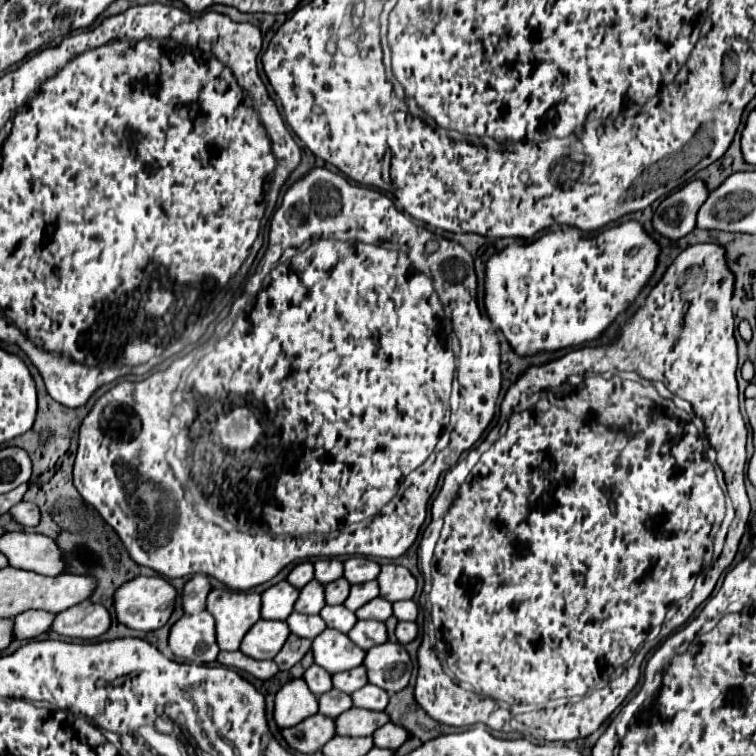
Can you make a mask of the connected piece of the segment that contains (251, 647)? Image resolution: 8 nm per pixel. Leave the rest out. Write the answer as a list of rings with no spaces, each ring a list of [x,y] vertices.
[[[260,619],[250,627],[246,637],[240,643],[240,651],[254,659],[274,659],[274,655],[282,649],[290,629],[284,621],[264,621]]]

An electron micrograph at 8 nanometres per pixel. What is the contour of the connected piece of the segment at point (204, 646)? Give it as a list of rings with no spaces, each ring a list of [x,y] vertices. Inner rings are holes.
[[[206,611],[196,615],[182,615],[168,633],[170,651],[178,659],[192,663],[212,663],[218,655],[214,639],[214,619]]]

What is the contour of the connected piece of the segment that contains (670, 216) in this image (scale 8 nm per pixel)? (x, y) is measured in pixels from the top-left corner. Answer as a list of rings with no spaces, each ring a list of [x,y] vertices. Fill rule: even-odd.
[[[692,181],[668,195],[652,215],[654,233],[672,241],[688,235],[694,229],[694,217],[706,195],[708,189],[702,181]]]

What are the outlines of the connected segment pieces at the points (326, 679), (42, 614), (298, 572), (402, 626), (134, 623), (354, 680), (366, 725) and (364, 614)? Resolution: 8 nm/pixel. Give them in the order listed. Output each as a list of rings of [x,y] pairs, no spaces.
[[[318,665],[308,667],[302,679],[306,681],[308,689],[310,689],[314,695],[322,695],[324,691],[330,691],[330,689],[332,689],[332,687],[330,687],[330,673],[324,671],[324,669],[318,667]]]
[[[24,611],[18,613],[12,623],[12,635],[14,639],[34,639],[40,633],[50,629],[50,623],[54,619],[54,613],[48,611]]]
[[[304,561],[304,563],[294,565],[294,569],[286,577],[286,581],[290,581],[290,585],[294,585],[298,589],[302,589],[312,579],[314,579],[314,567],[312,567],[310,561]]]
[[[398,621],[394,633],[396,633],[396,639],[398,639],[402,645],[406,645],[406,643],[410,643],[410,641],[416,637],[418,627],[416,627],[416,623],[410,623],[410,621]]]
[[[134,577],[114,591],[116,619],[118,619],[118,623],[122,623],[130,629],[154,631],[168,621],[176,595],[178,595],[176,589],[162,577]]]
[[[362,665],[354,667],[350,671],[332,675],[332,687],[342,693],[354,693],[356,689],[360,689],[364,685],[366,685],[366,669]]]
[[[356,707],[344,711],[334,719],[336,735],[348,735],[348,737],[368,737],[388,721],[390,717],[384,711],[368,711]]]
[[[376,597],[372,601],[368,601],[366,605],[362,605],[360,609],[354,611],[358,619],[376,619],[376,621],[386,621],[392,615],[392,603]]]

